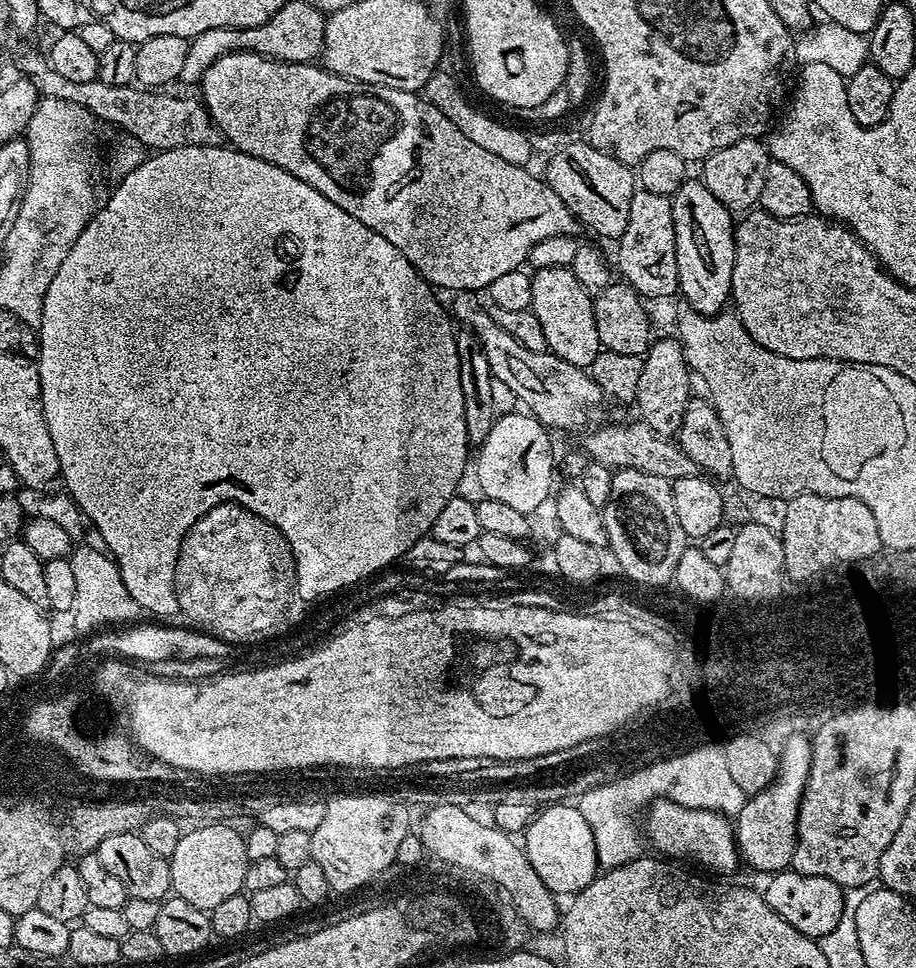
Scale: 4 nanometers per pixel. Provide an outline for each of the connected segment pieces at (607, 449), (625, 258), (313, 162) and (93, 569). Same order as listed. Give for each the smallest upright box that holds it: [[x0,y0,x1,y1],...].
[[582,422,701,481],[614,188,680,301],[198,52,577,293],[70,547,142,634]]

